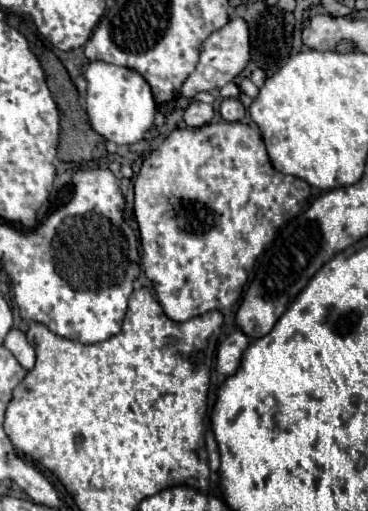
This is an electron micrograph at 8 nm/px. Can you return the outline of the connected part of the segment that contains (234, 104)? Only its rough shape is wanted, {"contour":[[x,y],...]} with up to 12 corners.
{"contour":[[224,99],[220,115],[224,121],[242,121],[246,115],[238,99]]}

